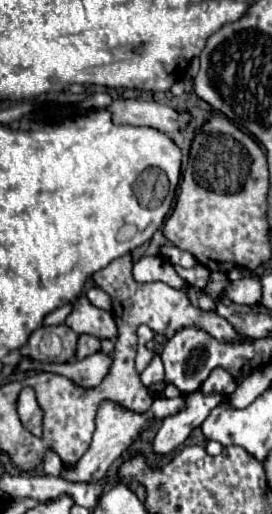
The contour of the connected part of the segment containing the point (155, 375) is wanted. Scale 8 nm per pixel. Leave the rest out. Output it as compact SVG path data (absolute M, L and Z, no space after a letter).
M155 355L151 359L151 363L147 365L147 369L141 373L141 381L145 387L151 387L153 383L161 383L163 381L163 363L161 363L161 357Z

